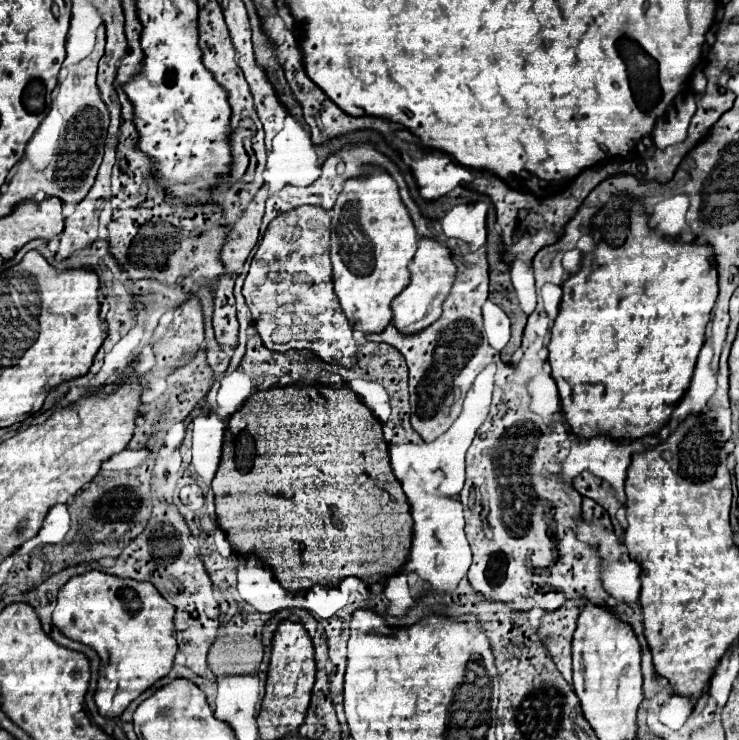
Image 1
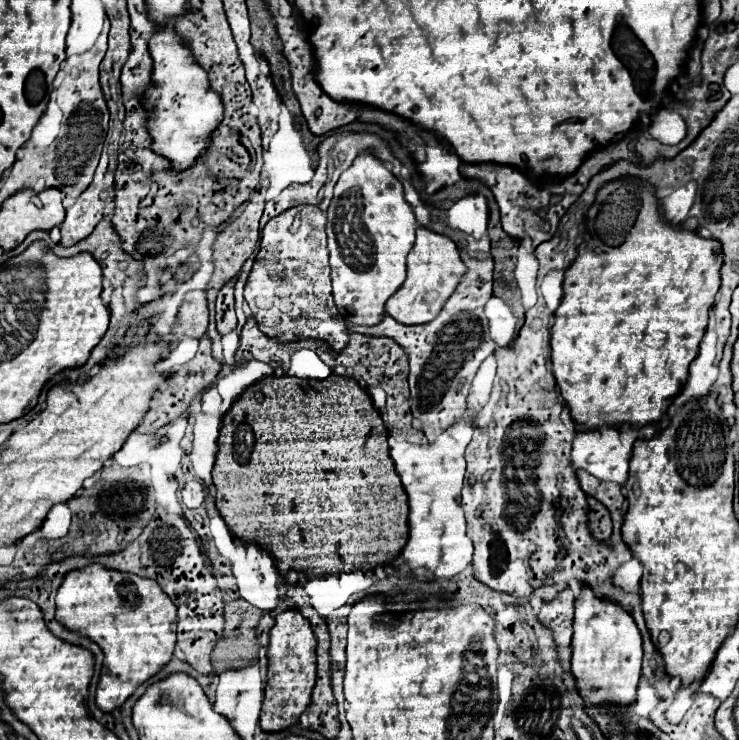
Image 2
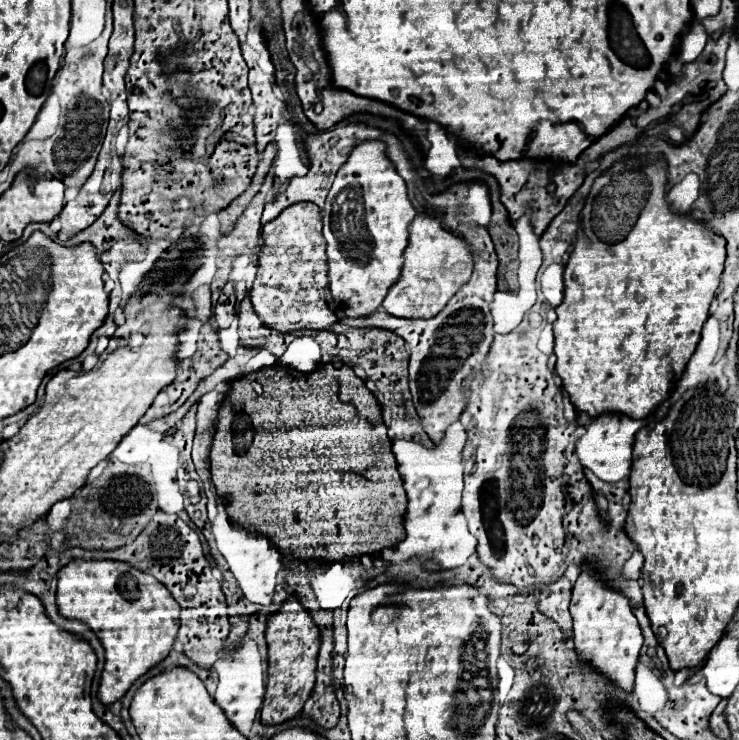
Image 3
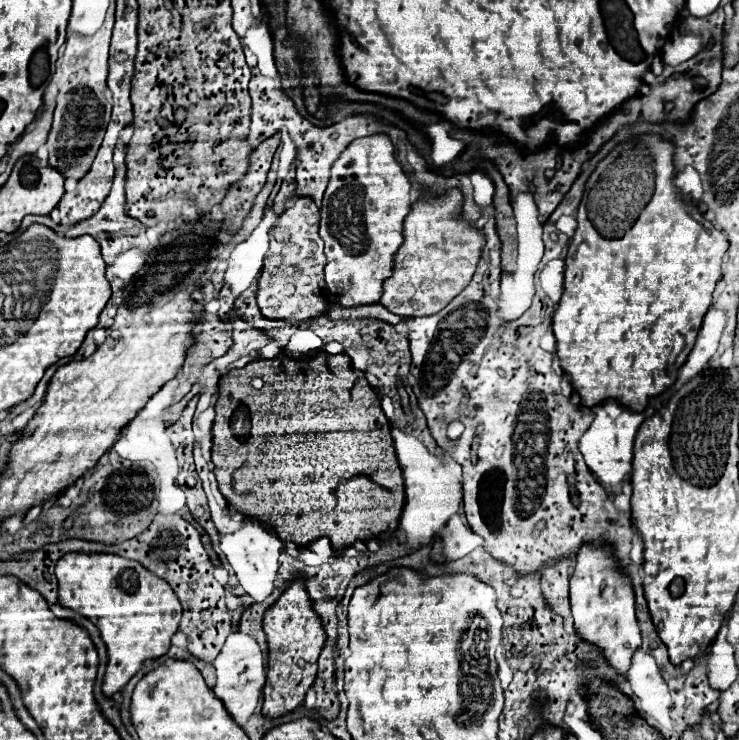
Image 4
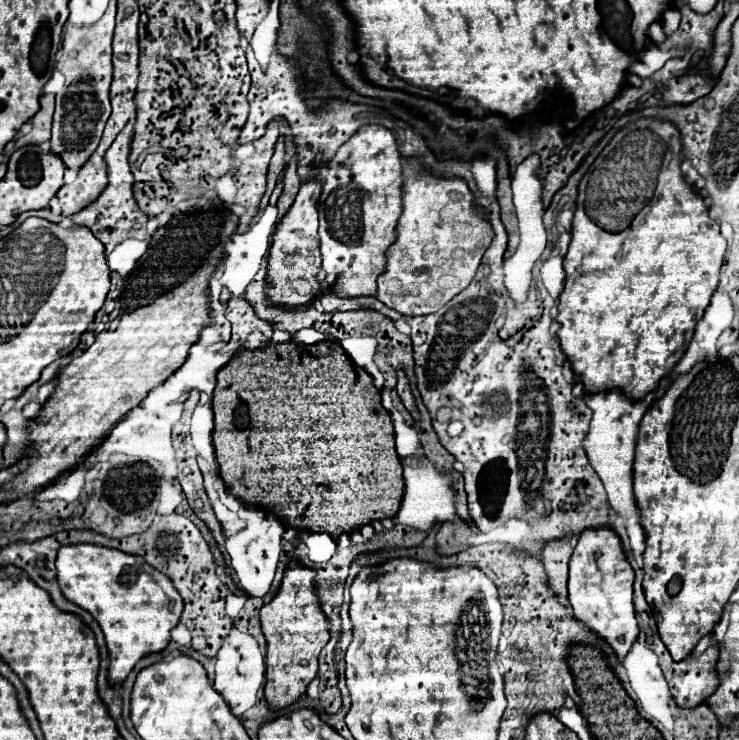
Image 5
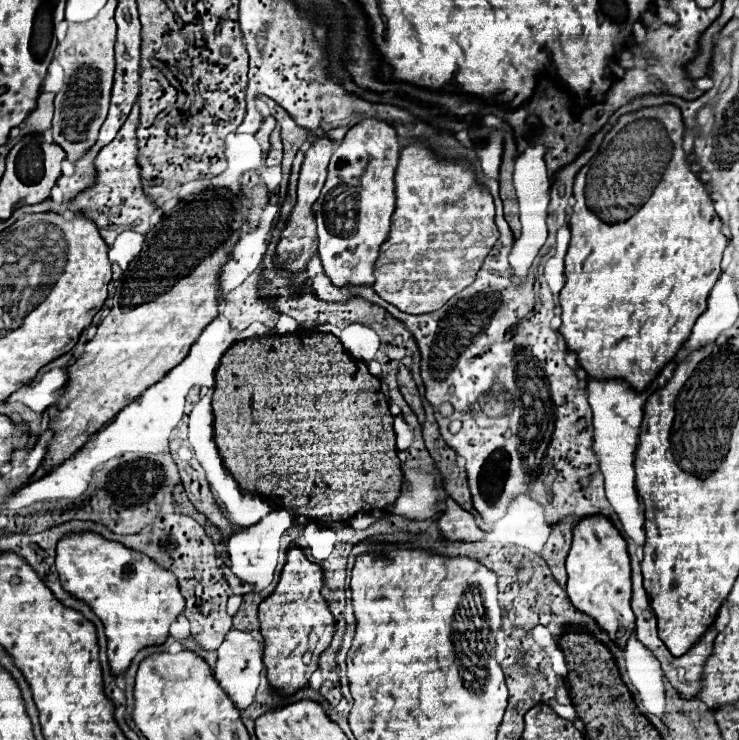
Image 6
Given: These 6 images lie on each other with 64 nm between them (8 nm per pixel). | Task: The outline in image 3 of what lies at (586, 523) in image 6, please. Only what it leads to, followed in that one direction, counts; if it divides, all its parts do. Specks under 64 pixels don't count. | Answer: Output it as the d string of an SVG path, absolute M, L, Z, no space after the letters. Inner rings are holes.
M582 568L570 602L570 614L574 618L574 650L578 660L590 664L592 670L602 674L608 682L616 684L624 692L632 692L634 688L634 672L640 658L642 648L642 632L636 616L628 604L628 598L620 592L612 592L604 588L588 568Z

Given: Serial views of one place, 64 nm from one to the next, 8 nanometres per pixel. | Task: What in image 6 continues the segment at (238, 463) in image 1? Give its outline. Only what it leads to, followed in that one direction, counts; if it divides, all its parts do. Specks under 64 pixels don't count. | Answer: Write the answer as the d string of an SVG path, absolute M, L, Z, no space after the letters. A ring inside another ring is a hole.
M312 332L312 336L300 336L288 334L288 336L270 336L270 338L258 338L258 340L246 340L234 344L222 358L218 370L216 370L216 388L214 388L214 442L218 448L218 454L224 462L224 468L230 472L230 476L238 482L238 486L244 492L258 494L262 498L274 500L276 506L284 510L292 510L292 516L306 516L308 520L332 526L332 522L346 522L354 518L360 512L372 512L372 510L388 510L400 496L402 486L402 468L396 452L396 438L394 438L394 416L388 410L388 400L384 394L380 394L380 380L368 372L368 366L360 360L352 360L348 352L344 352L342 344L332 334L320 334Z

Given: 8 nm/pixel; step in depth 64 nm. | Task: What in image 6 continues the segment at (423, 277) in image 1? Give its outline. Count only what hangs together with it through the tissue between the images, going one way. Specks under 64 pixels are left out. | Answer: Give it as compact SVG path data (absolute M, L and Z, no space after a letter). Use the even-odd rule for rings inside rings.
M412 142L400 152L400 164L396 168L396 212L392 216L390 238L380 248L380 260L376 260L374 290L388 304L406 314L428 314L444 306L450 296L470 286L484 262L484 256L498 240L494 224L494 202L486 186L476 182L474 172L466 162L442 162L434 152L422 144Z

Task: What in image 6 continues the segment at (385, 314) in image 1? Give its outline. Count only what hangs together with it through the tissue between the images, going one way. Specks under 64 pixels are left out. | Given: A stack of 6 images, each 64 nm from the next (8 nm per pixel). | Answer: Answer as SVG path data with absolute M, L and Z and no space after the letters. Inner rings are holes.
M366 118L336 146L336 152L328 164L328 178L322 188L320 200L316 200L316 222L318 222L318 254L326 276L338 288L344 286L372 286L374 284L374 262L380 254L380 246L388 240L392 214L396 210L394 174L400 158L400 142L396 130L374 118Z

